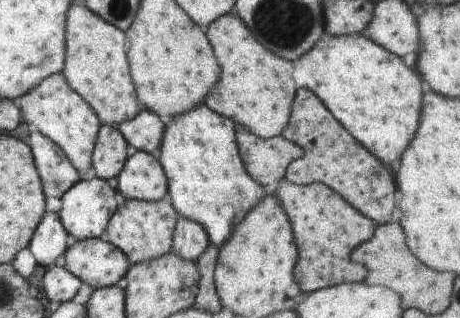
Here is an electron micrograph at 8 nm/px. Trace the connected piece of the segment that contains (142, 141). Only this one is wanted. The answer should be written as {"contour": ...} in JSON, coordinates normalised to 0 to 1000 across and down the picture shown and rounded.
{"contour":[[[311,340],[291,377],[272,381],[257,403],[276,434],[276,453],[298,475],[335,481],[348,469],[357,431],[357,384],[322,343]]]}

